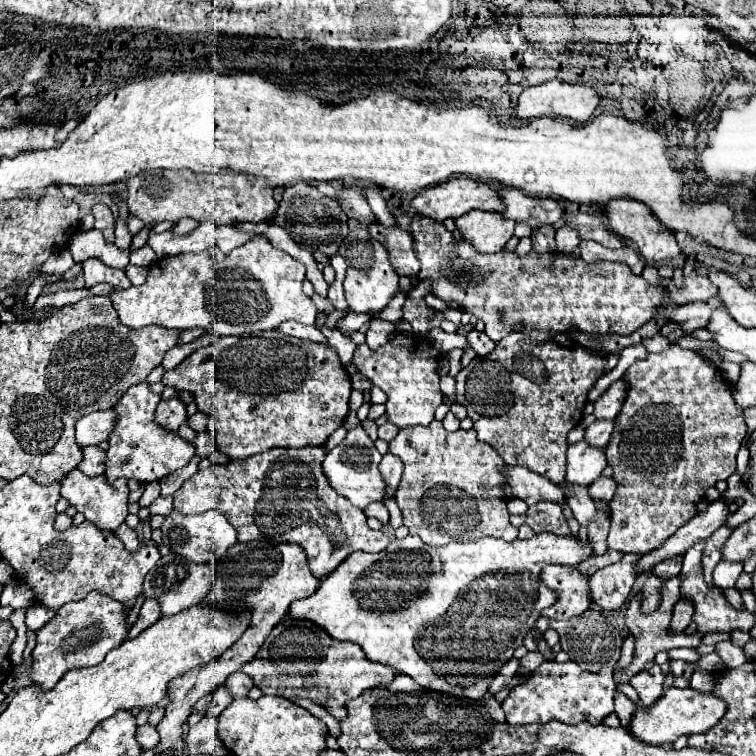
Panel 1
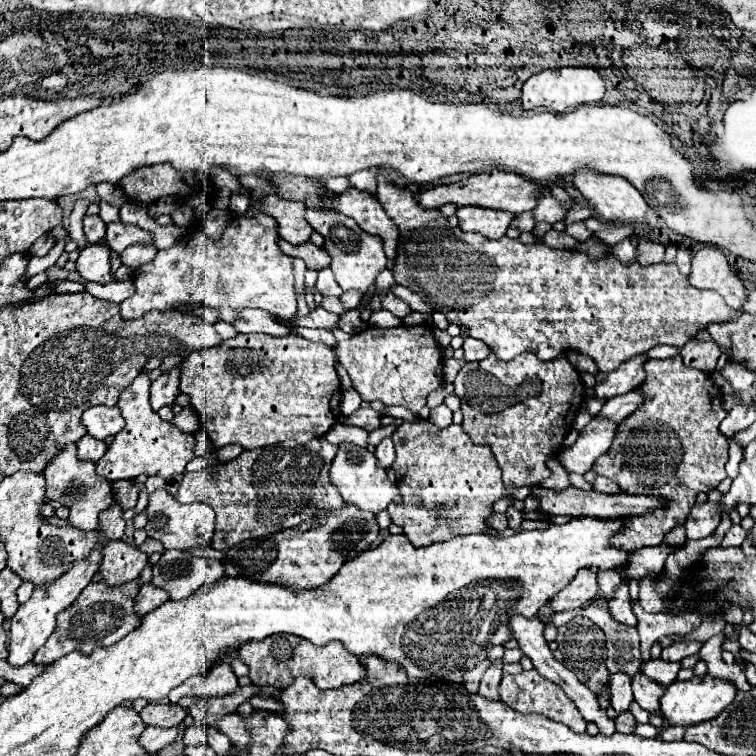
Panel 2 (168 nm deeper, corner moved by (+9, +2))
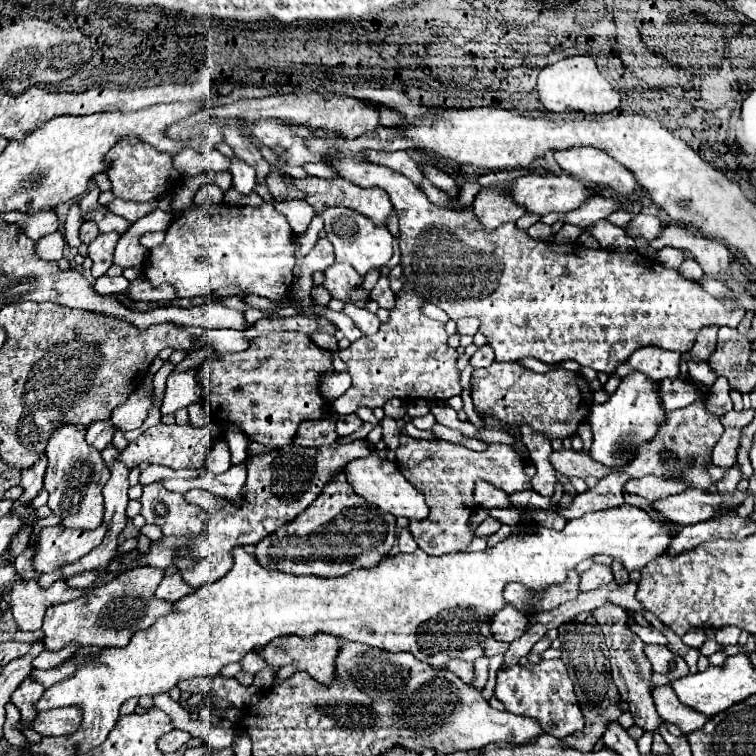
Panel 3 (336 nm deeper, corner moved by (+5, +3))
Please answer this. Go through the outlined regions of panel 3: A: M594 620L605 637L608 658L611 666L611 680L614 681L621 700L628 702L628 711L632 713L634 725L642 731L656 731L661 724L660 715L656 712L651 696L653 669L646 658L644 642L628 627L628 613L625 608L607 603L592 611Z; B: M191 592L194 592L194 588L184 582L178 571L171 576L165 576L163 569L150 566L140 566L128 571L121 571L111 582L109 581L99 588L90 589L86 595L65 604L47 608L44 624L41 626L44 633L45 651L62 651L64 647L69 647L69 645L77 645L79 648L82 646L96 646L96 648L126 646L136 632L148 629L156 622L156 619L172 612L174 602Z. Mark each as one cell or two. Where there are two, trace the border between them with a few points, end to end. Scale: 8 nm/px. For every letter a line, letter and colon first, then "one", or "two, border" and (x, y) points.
A: one
B: two, border (164, 575), (153, 593), (159, 599), (167, 600), (172, 605)

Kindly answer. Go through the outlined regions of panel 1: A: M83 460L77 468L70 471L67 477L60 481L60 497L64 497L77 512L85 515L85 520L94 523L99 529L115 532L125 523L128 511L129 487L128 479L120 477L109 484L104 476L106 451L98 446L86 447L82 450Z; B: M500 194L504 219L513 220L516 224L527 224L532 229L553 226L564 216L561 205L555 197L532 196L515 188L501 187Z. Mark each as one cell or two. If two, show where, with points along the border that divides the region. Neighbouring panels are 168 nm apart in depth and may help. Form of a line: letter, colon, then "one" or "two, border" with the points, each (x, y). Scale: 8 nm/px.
A: two, border (76, 468), (88, 476), (103, 475)
B: one

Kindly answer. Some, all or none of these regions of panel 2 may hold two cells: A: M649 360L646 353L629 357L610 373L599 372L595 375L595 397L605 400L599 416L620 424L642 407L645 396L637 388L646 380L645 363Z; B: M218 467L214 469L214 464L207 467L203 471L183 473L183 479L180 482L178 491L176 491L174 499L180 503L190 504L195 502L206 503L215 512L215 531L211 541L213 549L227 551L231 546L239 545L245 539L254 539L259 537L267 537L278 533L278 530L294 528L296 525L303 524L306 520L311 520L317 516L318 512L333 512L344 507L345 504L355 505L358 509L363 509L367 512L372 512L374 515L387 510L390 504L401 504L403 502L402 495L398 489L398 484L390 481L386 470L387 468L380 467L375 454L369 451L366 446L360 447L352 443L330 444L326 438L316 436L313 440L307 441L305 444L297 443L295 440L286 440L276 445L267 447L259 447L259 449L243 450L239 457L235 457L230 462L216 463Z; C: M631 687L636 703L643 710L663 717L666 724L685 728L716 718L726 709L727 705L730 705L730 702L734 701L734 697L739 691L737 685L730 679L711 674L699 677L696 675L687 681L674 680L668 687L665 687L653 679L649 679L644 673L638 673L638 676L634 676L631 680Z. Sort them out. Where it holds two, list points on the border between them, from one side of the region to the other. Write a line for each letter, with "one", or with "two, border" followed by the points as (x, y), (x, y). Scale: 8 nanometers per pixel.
A: two, border (636, 389), (633, 388), (605, 400)
B: two, border (339, 444), (331, 462), (328, 475), (345, 503)
C: two, border (665, 687), (658, 701), (663, 716)

